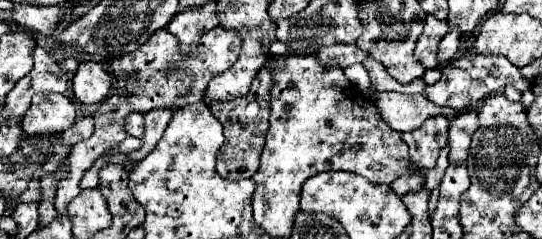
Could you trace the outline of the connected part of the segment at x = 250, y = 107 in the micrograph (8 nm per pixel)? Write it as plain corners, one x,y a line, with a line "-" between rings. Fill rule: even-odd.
264,66
252,86
250,92
246,96
228,100
228,102
214,102
212,104
212,114
216,114
216,118
220,118
222,126
224,126
224,134
226,140
220,148
220,162
216,164
216,170
220,172
220,176
228,178
228,180
242,180
242,178
252,178
254,172
260,166
260,152
264,148
264,138
266,138
266,130
268,130
268,116
270,116
270,88
272,88
272,66

